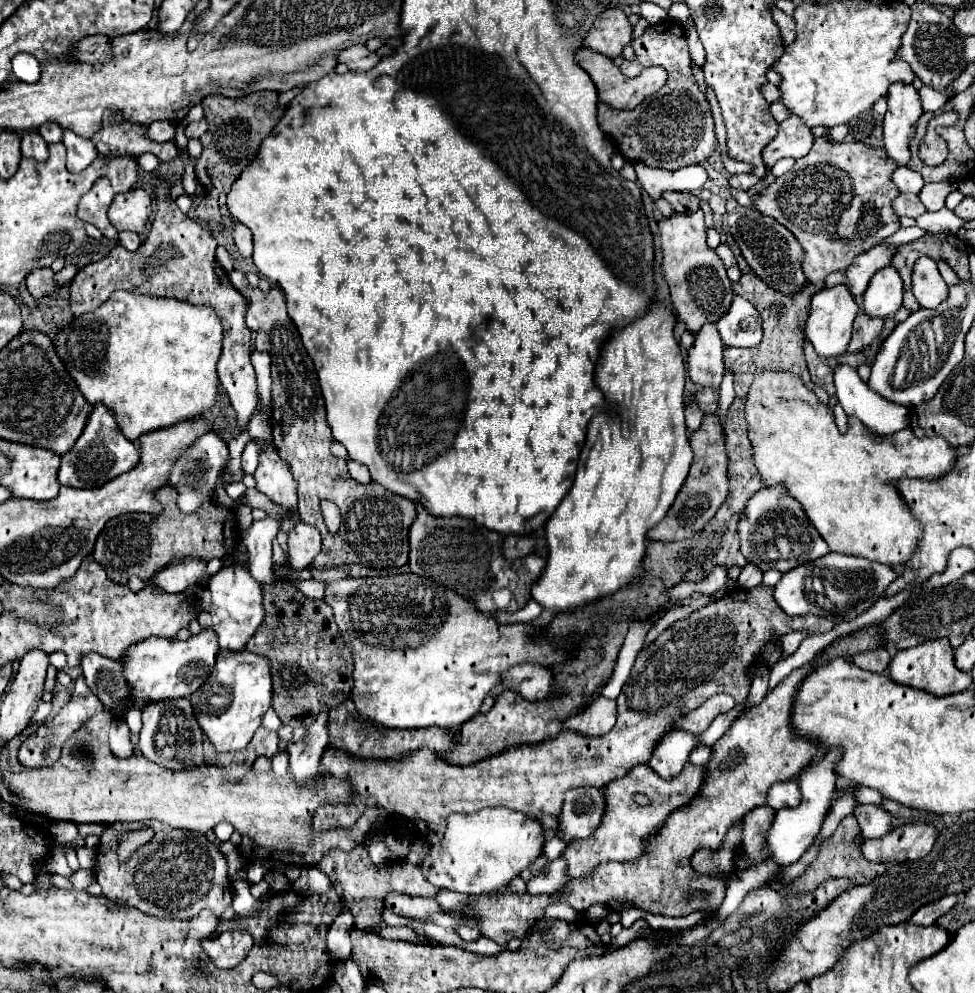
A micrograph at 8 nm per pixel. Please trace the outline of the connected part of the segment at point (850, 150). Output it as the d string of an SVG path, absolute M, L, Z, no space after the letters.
M820 136L814 138L812 150L804 158L796 160L788 174L776 178L760 192L754 206L760 210L760 214L772 216L778 224L796 236L804 250L802 272L806 280L810 280L820 290L824 288L824 278L830 272L846 270L858 254L882 244L884 238L892 236L900 228L898 216L892 210L892 200L898 196L898 188L892 182L896 168L896 164L886 160L886 152L882 152L882 148L870 148L862 142L830 142Z

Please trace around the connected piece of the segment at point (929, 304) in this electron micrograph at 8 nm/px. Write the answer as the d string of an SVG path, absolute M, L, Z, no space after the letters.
M920 258L914 264L912 274L912 292L922 308L936 308L948 296L948 286L942 280L938 266L932 258Z

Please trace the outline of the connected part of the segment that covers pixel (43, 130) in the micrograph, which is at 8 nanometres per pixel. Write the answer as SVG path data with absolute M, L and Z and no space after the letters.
M48 122L48 124L42 124L40 128L38 128L38 132L40 132L40 136L48 142L48 144L52 144L52 142L62 142L62 128L58 126L58 124L54 124L54 122Z

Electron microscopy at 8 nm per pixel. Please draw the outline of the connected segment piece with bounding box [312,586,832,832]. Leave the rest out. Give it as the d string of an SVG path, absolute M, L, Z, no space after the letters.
M764 586L750 590L736 588L724 598L692 612L664 630L654 644L638 654L622 694L616 698L618 722L604 736L584 736L572 730L562 730L562 734L542 740L542 744L510 748L510 752L502 752L502 756L494 756L494 760L468 766L450 766L428 748L402 756L402 760L358 758L344 750L326 748L320 768L326 768L334 778L352 784L355 806L344 811L339 803L319 807L312 819L312 828L320 832L330 827L351 827L360 816L360 804L374 804L386 812L426 822L430 832L442 830L444 820L452 812L472 814L492 806L524 812L534 816L544 832L554 830L556 816L562 810L564 794L568 790L584 786L602 788L604 784L626 776L636 764L646 764L654 744L672 728L672 716L678 708L694 710L718 692L728 692L734 700L744 702L750 690L748 668L772 634L782 636L802 628L828 632L832 628L832 622L824 616L786 616L786 612L778 608L772 592L774 588Z

